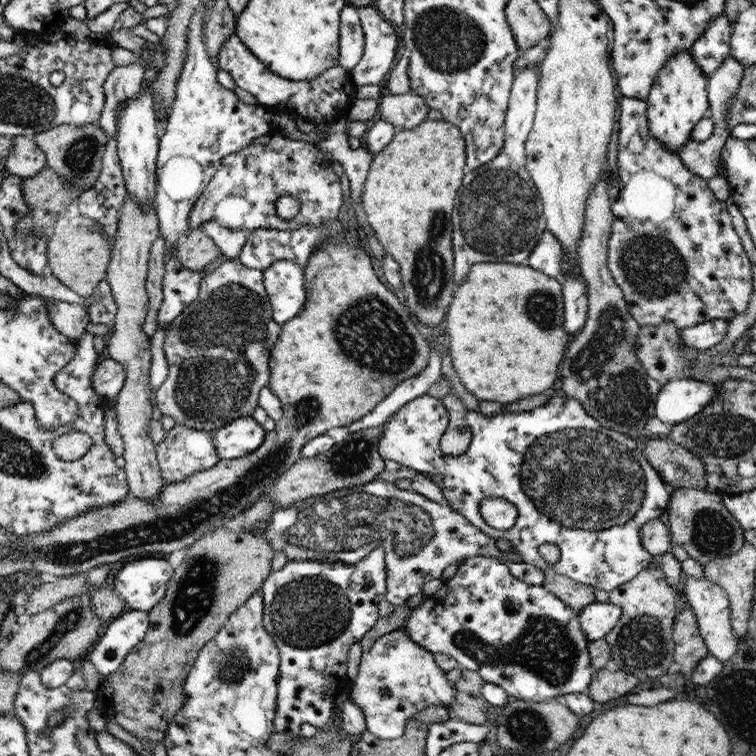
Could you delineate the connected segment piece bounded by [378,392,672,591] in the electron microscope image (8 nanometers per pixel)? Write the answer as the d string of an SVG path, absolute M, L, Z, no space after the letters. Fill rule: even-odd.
M552 392L545 406L529 412L505 412L489 418L480 412L468 411L466 420L472 431L468 450L458 456L444 454L439 442L448 428L449 413L440 399L420 396L404 404L384 425L378 441L379 455L384 460L394 460L424 476L428 475L444 494L452 510L460 512L484 534L506 540L525 563L541 569L548 568L549 564L538 552L538 547L545 542L554 542L560 548L559 560L551 564L554 572L606 591L618 588L648 568L653 557L647 555L642 546L641 530L648 520L665 518L672 488L646 460L641 440L604 428L587 414L578 400L561 398ZM486 497L506 499L516 505L519 518L516 518L512 528L496 530L484 522L480 501Z

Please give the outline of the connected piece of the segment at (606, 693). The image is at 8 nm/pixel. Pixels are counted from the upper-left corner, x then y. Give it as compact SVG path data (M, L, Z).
M604 667L597 669L586 693L594 702L610 702L614 698L620 698L622 694L628 694L639 680L640 678L636 675L623 670L618 669L610 672Z

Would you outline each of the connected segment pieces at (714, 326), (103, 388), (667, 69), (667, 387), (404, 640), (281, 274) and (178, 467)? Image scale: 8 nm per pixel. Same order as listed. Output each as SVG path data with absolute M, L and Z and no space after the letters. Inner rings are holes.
M722 318L702 322L702 324L684 328L680 332L680 340L683 340L685 346L689 348L696 348L697 351L708 351L725 340L728 326L730 326L730 320Z
M104 359L97 365L93 389L105 399L114 400L126 383L126 370L114 359Z
M680 49L668 57L658 71L650 95L647 96L647 118L650 133L664 145L666 151L678 154L682 145L691 142L694 125L709 115L706 84L708 76L694 61L691 49Z
M695 379L672 380L661 385L654 417L674 426L694 418L718 396L718 388L712 383Z
M396 630L374 641L372 647L362 651L358 673L348 682L348 698L364 712L366 730L381 739L395 739L404 734L408 719L418 717L428 706L451 706L456 699L454 683L446 678L446 673L436 664L434 654L412 642L408 632Z
M280 260L264 271L264 284L272 300L276 323L288 323L307 302L306 276L292 260Z
M182 424L174 425L167 431L162 442L155 445L159 470L166 484L185 482L192 474L213 468L220 462L220 456L215 449L213 432L192 430Z

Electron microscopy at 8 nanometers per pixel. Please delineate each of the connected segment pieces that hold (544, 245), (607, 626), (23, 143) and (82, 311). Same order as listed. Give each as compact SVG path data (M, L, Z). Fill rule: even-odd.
M547 229L541 234L536 246L532 249L526 264L542 274L560 278L564 264L564 249L562 243Z
M596 601L579 612L580 629L589 641L604 639L622 617L622 608Z
M14 137L12 152L1 163L4 174L30 178L46 167L46 153L28 137Z
M48 302L48 315L52 325L59 329L63 336L79 340L90 324L88 307L69 302Z

